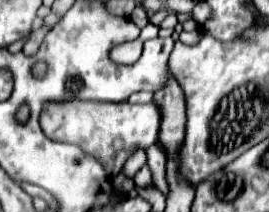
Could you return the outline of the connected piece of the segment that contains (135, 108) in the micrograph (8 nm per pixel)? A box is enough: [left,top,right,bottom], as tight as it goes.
[39,101,159,179]

